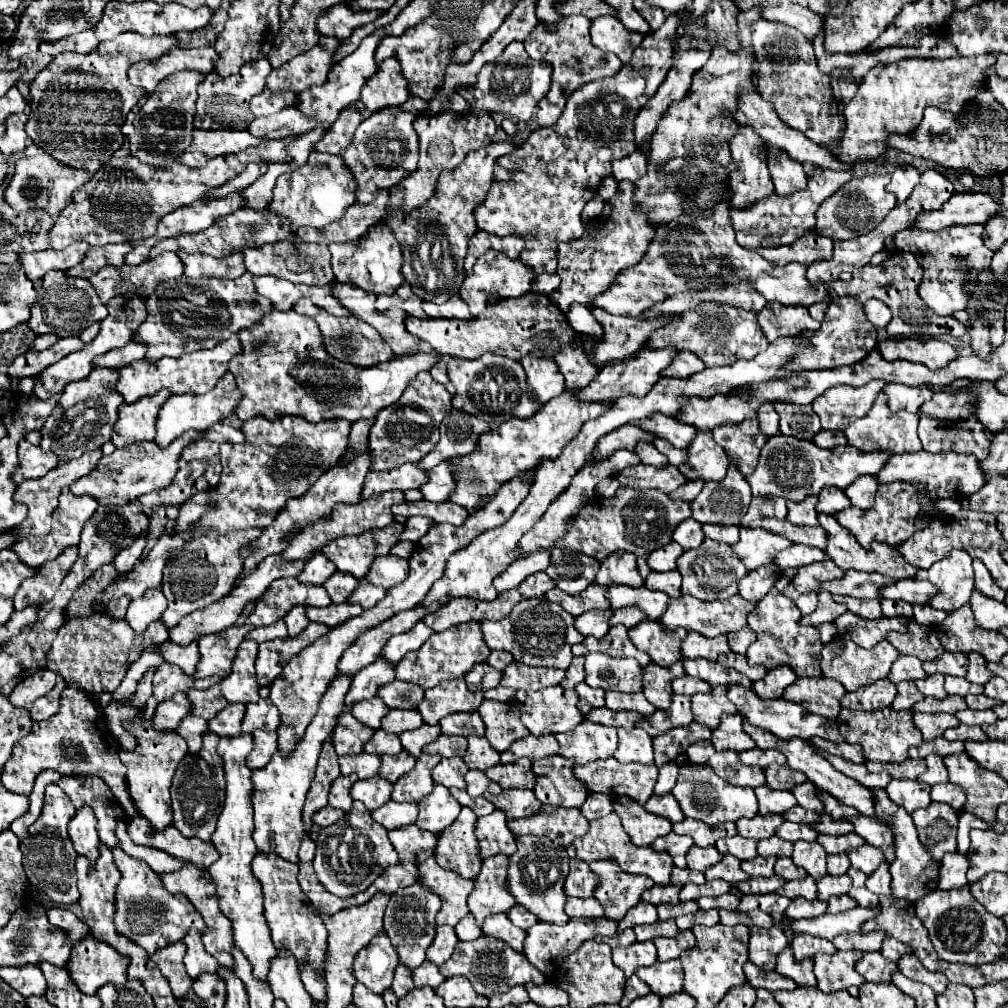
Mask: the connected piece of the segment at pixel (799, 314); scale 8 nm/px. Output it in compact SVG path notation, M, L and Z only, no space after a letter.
M768 302L760 312L758 312L758 322L768 338L768 342L774 342L776 338L782 336L794 336L804 328L816 330L820 322L812 320L810 314L806 316L806 308L798 306L784 306L780 302Z

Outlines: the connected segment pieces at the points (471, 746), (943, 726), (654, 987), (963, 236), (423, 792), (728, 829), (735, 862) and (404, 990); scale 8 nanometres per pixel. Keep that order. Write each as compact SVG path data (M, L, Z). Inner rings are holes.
M468 736L468 750L464 762L472 770L486 770L500 764L500 756L496 750L492 750L490 742L484 736Z
M914 712L914 724L922 732L924 740L934 740L944 734L944 730L958 726L958 718L954 714L922 714Z
M680 958L668 960L668 962L656 962L654 966L646 966L636 970L636 976L644 980L650 990L658 996L672 996L682 992L682 982L684 982L684 970Z
M966 224L966 226L948 226L948 230L900 230L896 234L896 248L908 250L916 258L924 258L924 280L920 282L920 298L924 304L934 310L938 316L950 316L954 310L966 308L966 274L968 270L982 270L992 260L992 250L982 244L982 226Z
M422 754L416 760L416 766L394 784L392 800L396 800L396 802L420 802L424 796L428 796L434 788L432 768L438 762L440 762L440 756Z
M686 818L678 824L674 824L674 832L692 836L696 846L712 846L722 836L736 836L736 824L734 822L724 822L720 826L708 826L704 822Z
M724 856L716 866L710 866L706 870L706 880L716 880L722 878L730 884L738 884L742 880L748 880L750 876L744 874L744 870L740 868L740 860L732 858L732 856Z
M398 966L396 968L396 974L394 974L394 982L392 982L392 992L396 994L396 998L404 998L410 990L414 988L412 984L412 972L406 968L406 966Z

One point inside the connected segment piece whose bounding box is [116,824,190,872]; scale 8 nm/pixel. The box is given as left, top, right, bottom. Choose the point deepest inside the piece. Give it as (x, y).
(161, 862)

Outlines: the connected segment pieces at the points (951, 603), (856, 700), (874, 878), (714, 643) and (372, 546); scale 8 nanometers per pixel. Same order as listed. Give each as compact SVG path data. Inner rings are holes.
M952 550L946 558L934 562L926 570L918 570L918 580L932 582L938 592L928 600L928 606L952 612L970 600L974 590L972 558L964 550Z
M876 680L868 686L862 686L856 692L848 692L840 704L852 710L878 710L890 706L894 696L896 696L896 686L890 680Z
M884 862L884 864L880 864L880 866L868 876L866 888L868 888L870 892L878 894L878 896L882 896L882 894L892 894L890 882L892 882L892 876L888 874L888 864Z
M688 632L688 638L684 640L682 654L684 658L706 658L706 660L716 660L720 654L730 652L728 638L716 636L716 638L706 638L704 634L692 634Z
M388 528L386 532L370 530L358 536L336 538L326 544L322 552L336 564L338 570L350 572L356 578L364 578L374 558L388 554L396 540L398 534L392 528Z

